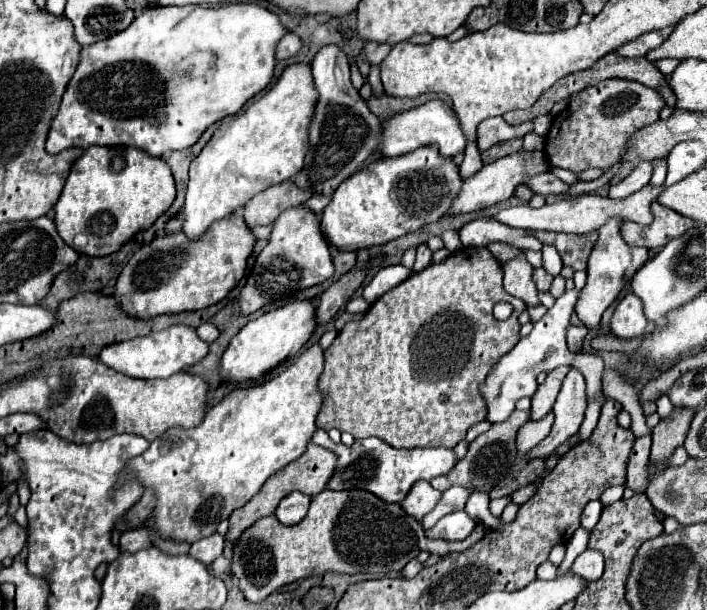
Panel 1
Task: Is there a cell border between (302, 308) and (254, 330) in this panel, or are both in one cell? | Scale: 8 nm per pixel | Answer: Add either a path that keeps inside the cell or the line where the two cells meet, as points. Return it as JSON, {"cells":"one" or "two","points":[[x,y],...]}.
{"cells":"one","points":[[289,309]]}

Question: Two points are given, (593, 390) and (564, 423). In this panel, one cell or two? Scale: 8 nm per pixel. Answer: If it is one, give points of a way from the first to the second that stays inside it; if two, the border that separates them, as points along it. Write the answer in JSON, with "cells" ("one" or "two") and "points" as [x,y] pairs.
{"cells":"two","points":[[570,369],[578,369],[586,381],[588,407],[578,433]]}

